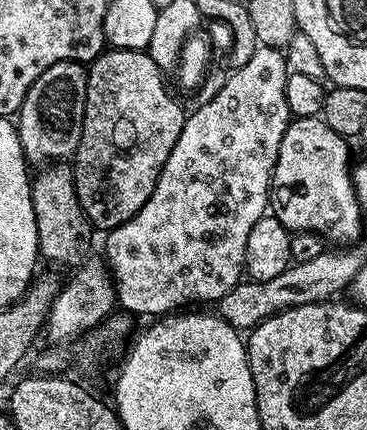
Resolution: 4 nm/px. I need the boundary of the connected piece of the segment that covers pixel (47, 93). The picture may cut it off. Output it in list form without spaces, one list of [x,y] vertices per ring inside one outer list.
[[[67,60],[50,66],[50,70],[46,70],[38,82],[28,87],[18,113],[18,127],[24,159],[29,165],[43,166],[75,157],[76,147],[82,138],[87,81],[85,65]]]

